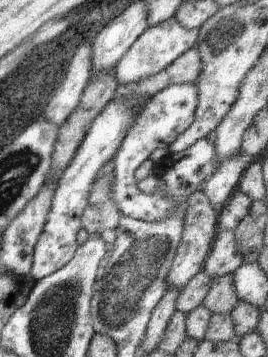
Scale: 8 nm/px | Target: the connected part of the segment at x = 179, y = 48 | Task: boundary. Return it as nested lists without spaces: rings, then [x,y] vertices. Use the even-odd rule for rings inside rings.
[[[175,17],[165,20],[157,26],[147,27],[115,66],[117,82],[119,85],[131,84],[131,82],[139,82],[139,80],[159,74],[161,70],[165,70],[167,66],[173,64],[176,58],[195,47],[198,36],[199,29],[186,29],[179,24]]]

